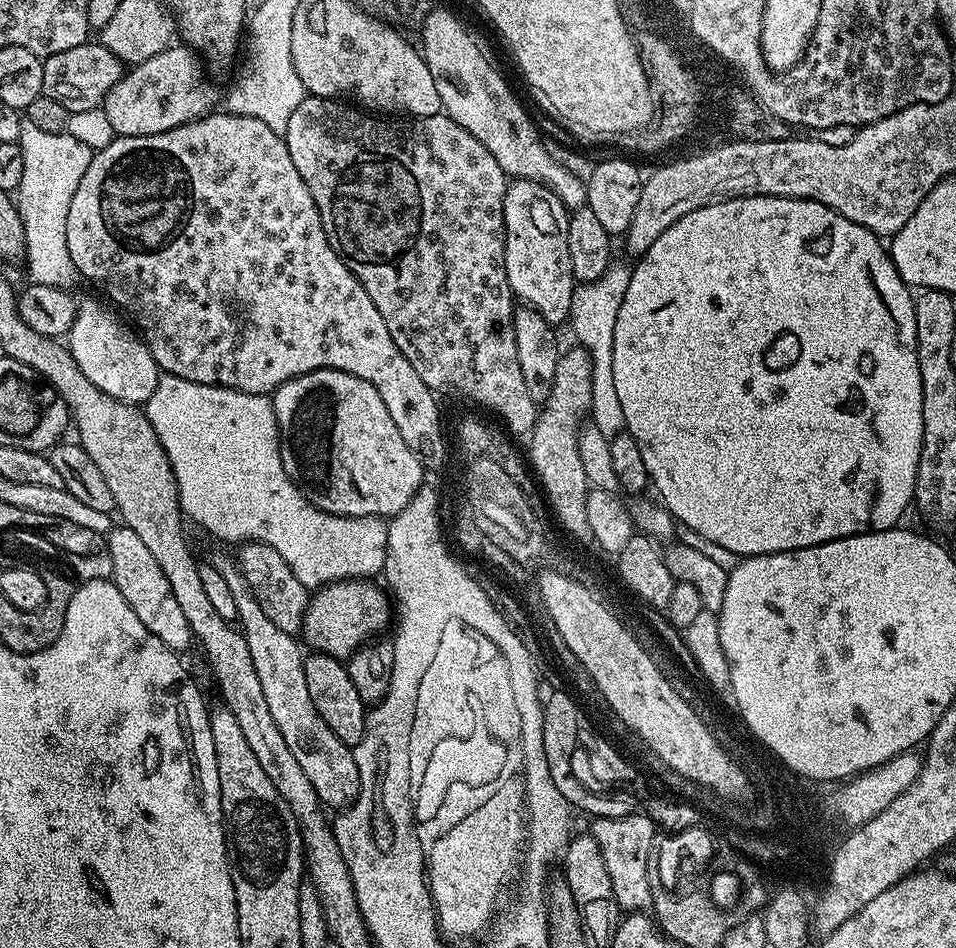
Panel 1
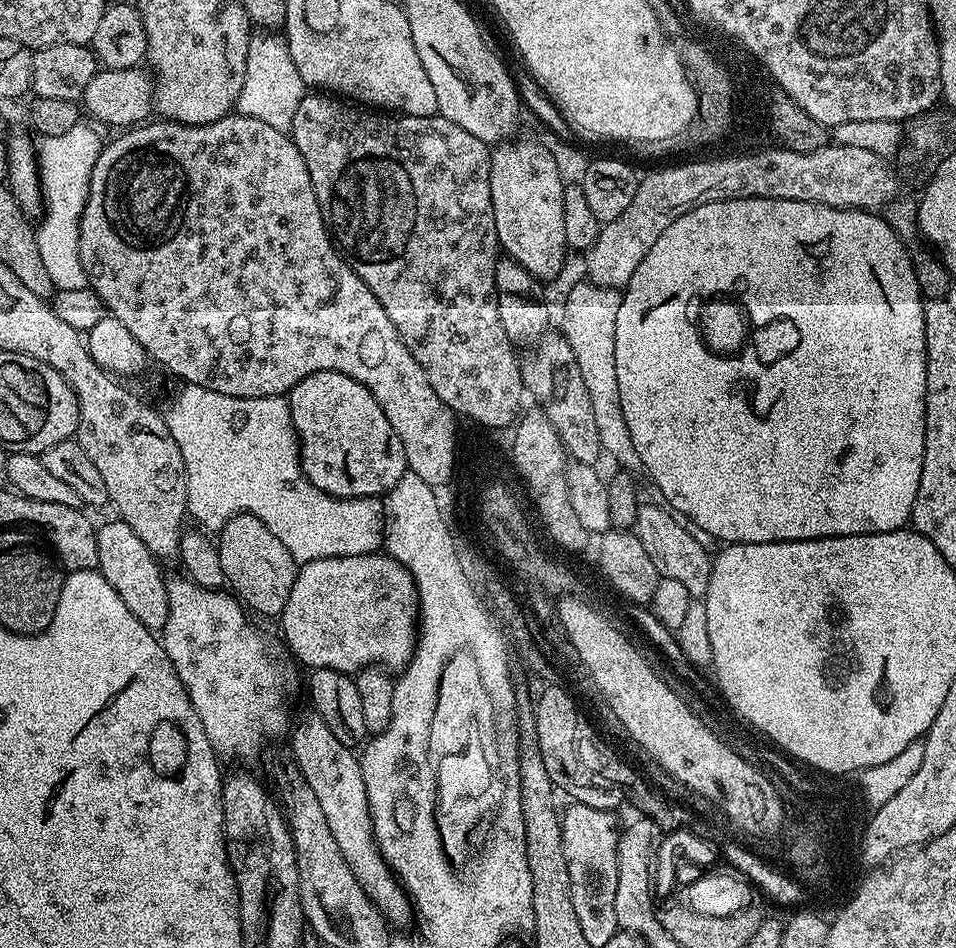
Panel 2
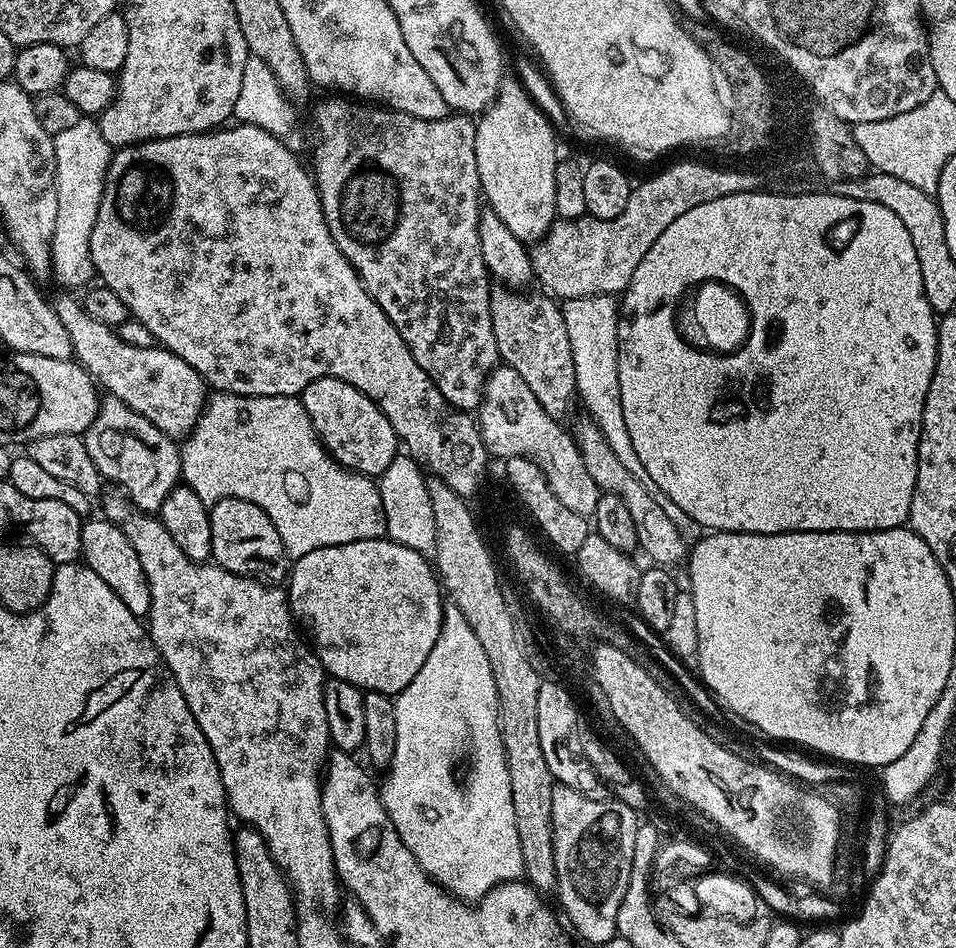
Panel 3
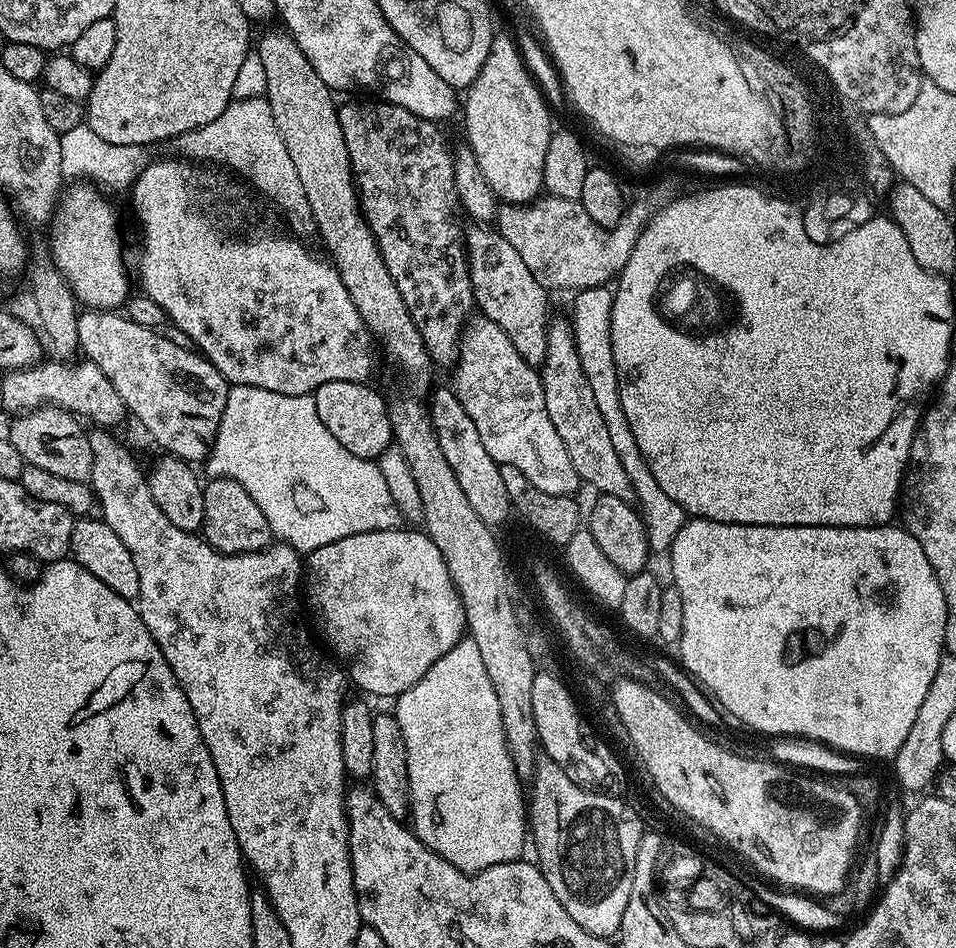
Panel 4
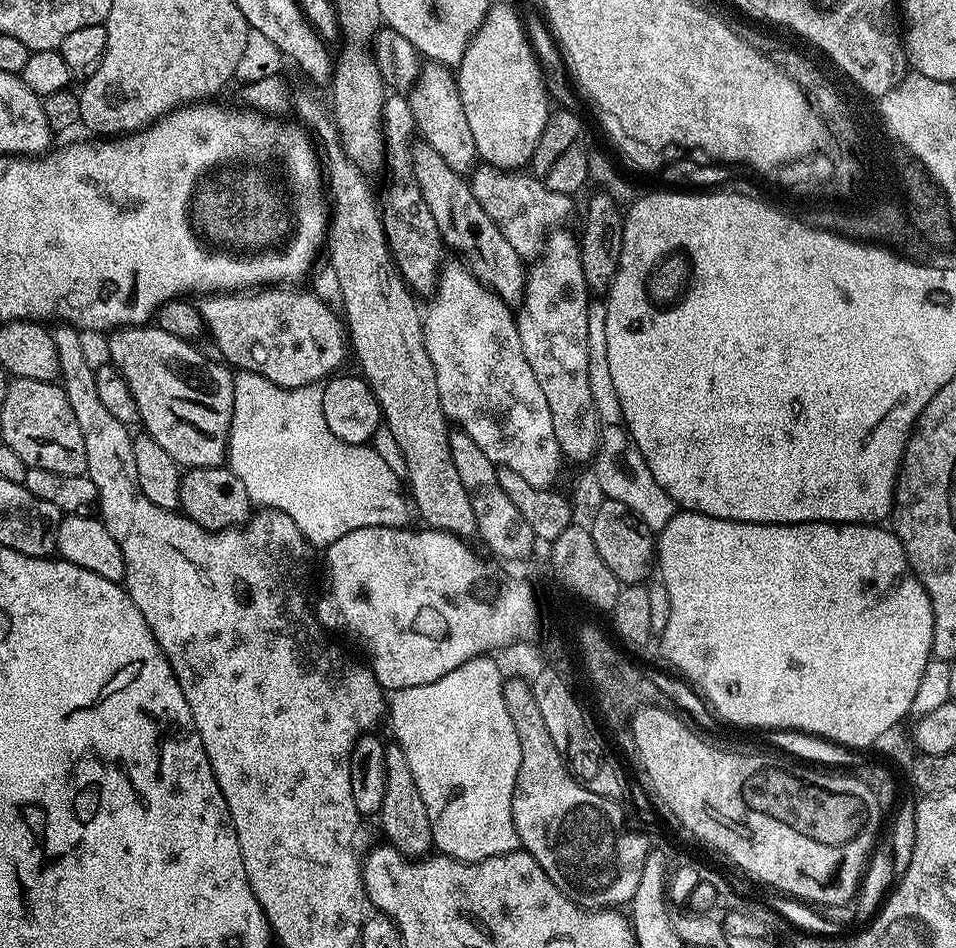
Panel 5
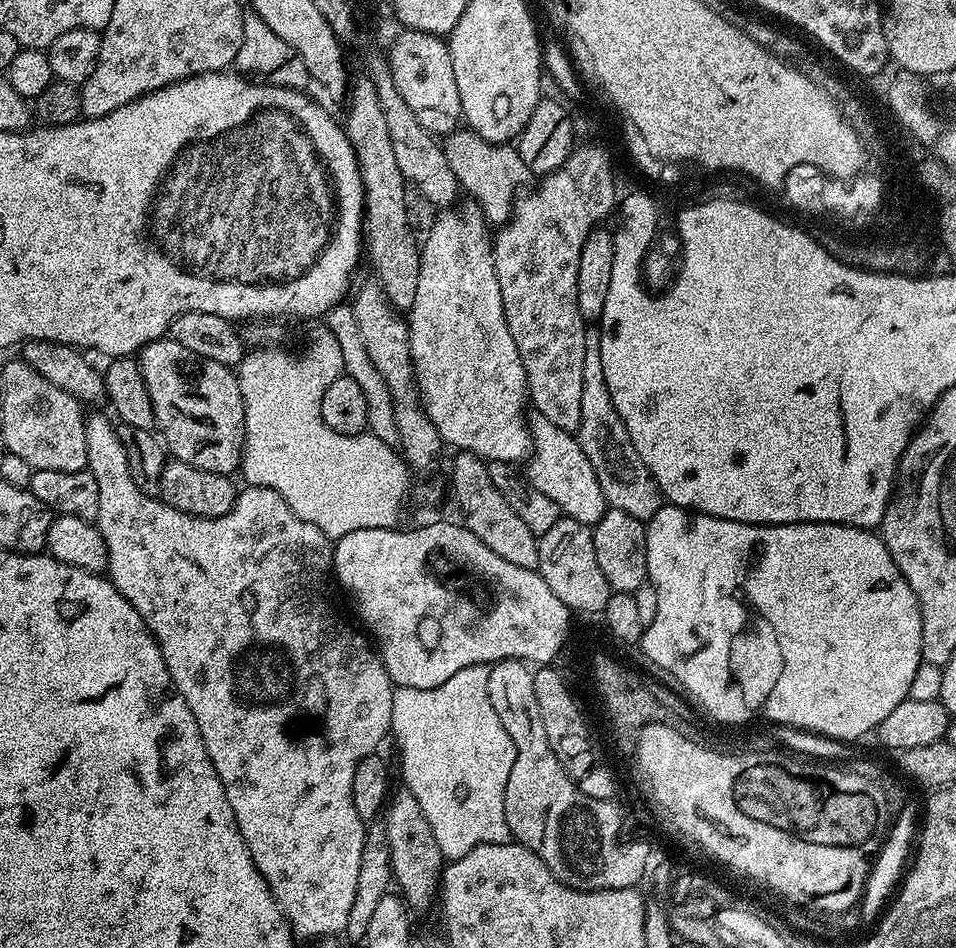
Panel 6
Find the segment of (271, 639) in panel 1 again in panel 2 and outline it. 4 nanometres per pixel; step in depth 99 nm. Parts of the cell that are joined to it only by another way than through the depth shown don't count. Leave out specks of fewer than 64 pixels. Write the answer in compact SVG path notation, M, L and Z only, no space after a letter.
M315 714L302 717L297 724L295 721L291 736L294 763L306 782L310 782L310 790L314 790L314 795L318 797L322 814L338 842L338 850L342 850L342 858L346 858L346 866L354 870L354 878L358 878L362 890L366 890L389 925L404 924L408 919L413 919L411 899L404 885L396 879L395 872L384 861L372 834L372 815L366 782L362 782L359 755L349 745L338 742L338 738L330 734L326 722L322 722L322 718Z

